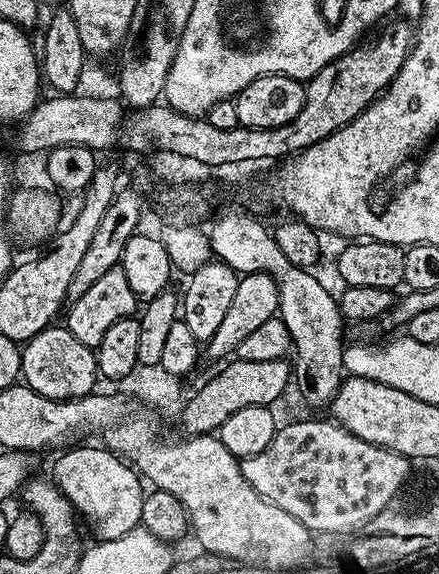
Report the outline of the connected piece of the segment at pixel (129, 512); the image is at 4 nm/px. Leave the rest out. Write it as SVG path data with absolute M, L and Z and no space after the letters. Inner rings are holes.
M84 443L63 450L54 463L51 478L59 491L75 507L75 512L90 527L95 540L115 540L139 526L146 496L141 476L121 456L105 446L94 447Z

